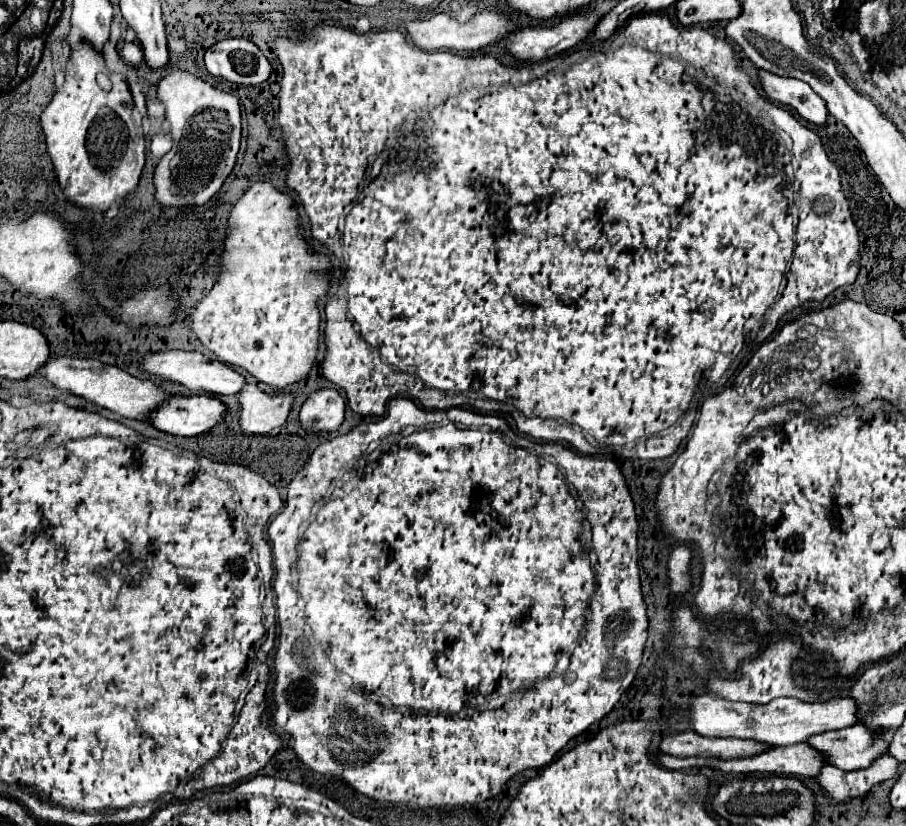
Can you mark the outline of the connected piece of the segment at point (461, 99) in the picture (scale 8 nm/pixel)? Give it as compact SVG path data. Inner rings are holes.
M652 13L652 15L642 15L642 17L640 17L640 19L638 19L638 17L636 17L636 19L630 19L630 23L628 23L628 25L626 25L626 27L624 27L624 28L623 28L623 30L622 30L622 32L619 32L619 34L618 34L618 33L617 33L617 34L616 34L616 36L614 36L614 37L613 37L613 38L612 38L612 42L609 42L609 43L608 43L608 44L609 44L609 45L608 45L608 46L607 46L607 48L606 48L606 47L604 47L604 48L605 48L605 51L604 51L604 49L601 49L601 47L599 47L599 48L598 48L598 47L597 47L597 46L596 46L596 47L595 47L595 46L592 46L592 45L589 45L589 46L587 46L587 45L582 45L582 46L576 46L576 47L574 47L574 49L572 49L572 51L571 51L571 55L570 55L570 57L553 57L553 58L550 58L550 59L548 59L548 61L542 61L542 63L538 63L538 65L536 65L536 63L532 63L532 65L526 65L526 67L504 67L504 65L502 65L502 63L500 63L500 61L498 61L498 59L494 59L494 57L484 57L484 55L478 55L478 57L474 57L474 59L464 59L464 57L460 57L460 55L454 55L454 53L450 53L450 51L436 51L436 53L428 53L428 51L422 51L422 49L418 49L418 47L414 47L414 45L410 45L410 43L408 43L408 41L406 41L406 37L404 37L404 35L402 35L402 33L400 33L400 31L368 31L368 33L356 33L356 31L352 31L352 29L342 29L342 27L336 27L336 25L322 25L322 27L318 27L318 29L314 29L314 31L312 31L312 33L310 33L310 35L308 35L308 37L304 37L304 41L292 41L292 39L290 39L290 37L280 37L280 39L276 39L276 53L278 53L278 59L280 59L280 63L282 63L282 67L284 67L284 77L282 77L282 83L280 83L280 85L282 85L282 89L280 89L280 117L278 117L278 123L280 123L280 127L282 127L282 133L284 133L284 143L286 143L286 149L288 149L288 155L290 155L290 169L288 169L288 181L286 181L286 183L288 183L288 187L290 187L290 189L294 189L294 191L296 191L296 193L298 193L298 197L300 197L300 199L302 199L302 203L304 203L304 211L306 211L306 213L308 213L308 217L310 217L310 223L312 223L312 237L314 237L314 239L318 239L318 241L322 241L322 243L324 243L324 244L323 244L323 245L325 245L325 246L326 246L326 247L327 247L327 248L328 248L328 250L329 250L329 251L330 251L330 252L333 252L333 251L336 251L336 249L337 249L337 248L336 248L336 247L335 247L335 245L336 245L336 243L340 243L340 244L341 244L341 246L342 246L342 247L343 247L343 246L344 246L344 251L346 251L346 253L348 253L348 263L346 263L346 273L345 273L345 276L344 276L344 277L343 277L343 279L342 279L342 283L343 283L343 284L342 284L342 286L340 286L340 288L339 288L339 291L338 291L338 292L337 292L337 293L336 293L336 294L335 294L335 296L334 296L334 297L333 297L333 298L331 298L331 299L330 299L330 301L328 301L328 305L326 305L326 311L324 311L324 313L326 313L326 329L324 329L324 337L326 337L326 357L324 357L324 363L322 363L322 373L324 373L324 377L326 377L326 379L330 379L330 381L332 381L332 383L334 383L334 385L336 385L336 387L338 387L338 389L344 389L344 391L346 391L346 397L348 397L348 405L350 405L350 409L352 409L352 411L356 411L356 413L360 413L360 415L382 415L382 413L384 413L384 411L386 411L386 403L388 403L388 401L390 401L390 399L392 399L392 397L394 397L394 395L398 395L398 393L402 393L402 395L416 395L416 397L418 397L418 401L420 401L420 403L422 403L422 407L426 407L426 409L450 409L450 407L464 407L464 405L470 405L470 407L474 407L474 409L478 409L478 411L480 411L480 413L508 413L508 415L512 415L512 417L514 417L514 421L516 421L516 425L518 425L518 431L520 431L520 433L528 433L528 435L532 435L532 431L540 431L540 439L548 439L548 441L568 441L568 443L570 443L570 445L572 445L572 447L576 447L576 449L578 449L578 451L580 451L580 453L584 453L584 455L596 455L596 453L600 453L600 449L596 449L596 447L592 447L592 445L590 445L590 443L588 443L588 439L586 439L586 437L584 437L584 435L582 435L582 431L578 431L578 429L574 429L574 427L570 427L570 425L568 425L568 423L572 423L572 425L580 425L580 427L582 427L582 429L584 429L584 431L592 431L592 435L594 435L594 437L596 437L596 439L598 439L598 441L602 441L602 443L610 443L610 445L624 445L624 443L628 443L628 441L636 441L636 439L640 439L640 441L638 441L638 443L636 443L636 445L634 445L634 449L628 449L628 447L622 447L622 449L620 449L620 455L624 455L624 457L636 457L636 459L664 459L664 457L670 457L670 455L672 455L672 453L674 453L674 451L676 451L676 449L678 449L678 445L680 445L680 441L682 441L682 439L684 439L684 437L686 437L686 435L688 435L688 431L690 431L690 425L692 425L692 423L694 423L694 409L688 409L688 405L690 405L690 401L692 401L692 397L694 397L694 393L696 393L696 389L698 389L698 385L702 385L702 383L704 383L704 381L706 381L706 377L708 377L708 375L710 375L710 377L712 377L712 375L714 375L714 381L718 381L718 379L720 379L720 377L722 377L722 373L724 373L724 371L726 371L726 369L728 369L728 365L730 365L730 363L732 363L732 359L734 359L734 357L736 357L736 355L738 355L738 353L740 353L740 351L742 351L742 347L744 347L744 345L746 345L746 343L748 343L748 341L750 341L750 335L754 335L754 333L756 333L756 331L758 331L758 329L760 329L760 327L762 327L762 323L764 323L764 313L766 313L766 311L768 311L768 307L770 307L770 305L772 305L772 303L774 303L774 299L776 299L776 295L778 295L778 285L780 285L780 281L782 281L782 277L784 277L784 273L786 273L786 267L788 267L788 261L790 261L790 259L792 259L792 251L793 251L793 253L794 253L794 259L792 259L792 265L790 265L790 264L791 264L791 261L790 261L790 262L789 262L789 267L790 267L790 270L789 270L789 268L788 268L788 272L787 272L787 275L788 275L788 283L786 283L786 289L784 289L784 293L782 293L782 295L780 295L780 299L778 299L778 301L776 301L776 303L774 303L774 305L772 305L772 307L770 307L770 311L768 311L768 313L766 313L766 323L764 323L764 329L762 329L762 333L764 333L764 335L766 335L766 337L770 337L770 335L772 335L772 331L774 331L774 329L776 329L776 325L778 325L778 321L780 321L780 319L782 319L782 317L784 317L784 315L788 315L788 313L792 313L792 309L796 309L796 307L798 307L798 305L802 305L802 303L806 303L806 301L822 301L822 299L824 299L824 297L826 297L826 295L830 295L830 293L832 293L832 291L834 291L834 289L836 289L836 287L842 287L842 285L846 285L846 283L852 283L852 281L854 281L854 279L856 279L856 275L858 275L858 259L860 259L860 257L858 257L858 245L860 245L860 243L858 243L858 229L856 229L856 225L854 225L854 221L852 221L852 213L850 213L850 207L848 207L848 199L846 199L846 197L844 197L844 193L842 193L842 189L840 189L840 175L838 175L838 167L836 167L836 165L834 165L834 163L832 163L832 161L830 161L830 159L828 159L828 155L826 155L826 151L824 151L824 147L822 147L822 141L820 141L820 137L818 137L818 135L816 135L816 133L814 133L814 131L810 131L810 129L808 129L808 127L804 127L804 125L802 125L802 123L800 123L800 121L796 121L796 119L794 119L794 115L792 115L792 113L790 113L790 111L786 111L786 109L782 109L782 107L776 107L776 104L774 104L774 103L773 103L773 102L771 102L771 101L770 101L770 100L769 100L769 99L767 99L767 98L766 98L766 97L765 97L765 96L763 96L763 95L762 95L762 93L760 93L760 89L758 89L758 87L756 87L756 85L754 85L754 83L752 83L752 81L750 81L750 77L748 77L748 73L746 73L746 71L740 71L740 69L738 69L738 65L736 65L736 57L734 57L734 49L732 49L732 47L730 47L730 45L728 45L728 43L726 43L726 41L724 41L724 39L716 39L716 37L714 37L714 35L712 35L712 33L708 33L708 31L704 31L704 29L696 29L696 27L694 27L694 29L692 29L692 27L690 27L690 29L686 29L686 27L678 27L678 25L676 25L676 23L672 23L672 21L670 21L670 19L668 19L668 17L664 17L664 15L654 15L654 13ZM618 35L620 35L620 41L622 41L622 43L626 43L626 45L622 45L622 46L619 46L619 44L618 44L618 43L617 43L617 40L618 40ZM436 91L438 91L438 93L448 93L448 95L446 95L446 99L438 99L438 103L430 103L430 95L432 95L432 93L436 93ZM334 119L336 119L336 121L338 121L338 127L334 127L334 123L332 123L332 121L334 121ZM782 131L784 131L784 133L788 133L788 135L790 135L790 137L792 137L792 141L794 141L794 147L792 147L792 148L788 148L788 147L786 147L786 139L784 139L784 133L782 133ZM374 153L378 153L378 155L376 155L376 157L372 157L372 159L370 159L370 161L372 161L372 163L370 163L370 169L368 169L368 173L366 173L366 167L368 167L368 157L370 157L370 155L374 155ZM352 199L354 199L354 200L356 200L356 203L354 203L354 205L353 205L353 207L352 207L352 209L351 209L351 210L350 210L350 212L349 212L349 213L348 213L348 214L347 214L347 215L345 215L345 212L344 212L344 211L345 211L345 209L346 209L346 208L347 208L347 205L348 205L348 203L352 203ZM793 207L797 207L797 209L798 209L798 213L800 213L800 215L798 215L798 217L800 217L800 221L798 221L798 227L796 227L796 228L795 228L795 233L796 233L796 239L795 239L795 247L794 247L794 238L795 238L795 235L794 235L794 225L792 225L792 208L793 208ZM466 391L474 391L474 393L478 393L478 395L484 395L484 397L488 397L488 399L482 399L482 397L474 397L474 395L466 395Z

